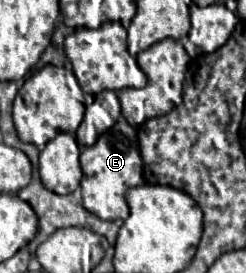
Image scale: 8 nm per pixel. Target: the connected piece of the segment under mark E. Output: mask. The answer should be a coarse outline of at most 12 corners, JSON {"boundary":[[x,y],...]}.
{"boundary":[[120,118],[80,154],[82,204],[126,220],[144,184],[136,130]]}

